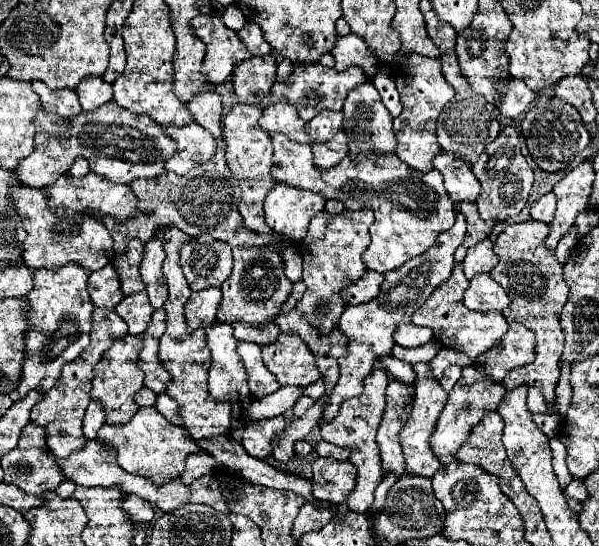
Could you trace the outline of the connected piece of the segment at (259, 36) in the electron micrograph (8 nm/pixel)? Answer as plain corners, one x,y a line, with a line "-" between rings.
249,21
237,35
239,35
239,39
245,43
245,47
251,51
251,55
265,57
265,55
271,53
271,47
269,47
269,43
263,39
263,31
261,31
261,27
257,27
257,23

